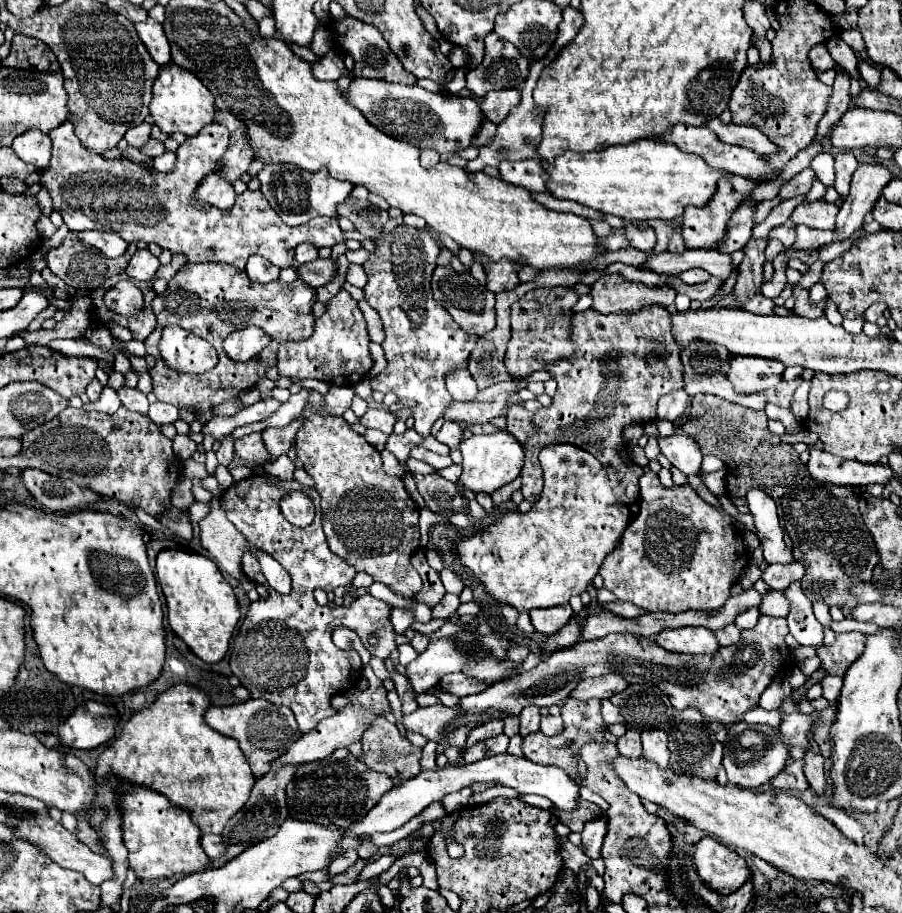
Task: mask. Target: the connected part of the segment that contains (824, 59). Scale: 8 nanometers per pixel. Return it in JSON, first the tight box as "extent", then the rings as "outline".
{"extent":[809,43,835,71],"outline":[[[819,43],[819,47],[811,47],[809,59],[811,59],[811,65],[813,65],[815,71],[827,71],[827,69],[831,69],[835,65],[833,57],[825,49],[825,43]]]}

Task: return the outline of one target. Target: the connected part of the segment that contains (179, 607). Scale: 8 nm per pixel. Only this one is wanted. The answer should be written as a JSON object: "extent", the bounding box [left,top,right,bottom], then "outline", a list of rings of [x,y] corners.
{"extent":[157,549,239,663],"outline":[[[165,549],[157,555],[157,579],[167,601],[167,619],[171,629],[191,647],[205,663],[219,663],[239,621],[239,605],[233,587],[221,575],[217,565],[199,553]]]}

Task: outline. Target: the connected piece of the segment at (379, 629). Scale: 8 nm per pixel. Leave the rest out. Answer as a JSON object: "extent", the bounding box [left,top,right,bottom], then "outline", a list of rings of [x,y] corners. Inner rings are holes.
{"extent":[221,477,397,733],"outline":[[[247,477],[223,491],[221,509],[225,511],[227,519],[247,537],[249,543],[267,551],[285,567],[293,585],[289,595],[281,595],[275,589],[269,589],[265,603],[259,599],[257,603],[249,605],[247,617],[231,647],[231,671],[235,677],[239,677],[241,685],[251,691],[251,697],[261,697],[275,705],[287,705],[295,713],[301,733],[307,733],[327,715],[335,715],[331,697],[355,687],[363,677],[359,655],[355,651],[339,649],[331,641],[333,629],[341,625],[353,629],[361,637],[363,645],[367,645],[369,633],[377,633],[381,637],[381,645],[377,645],[377,649],[387,649],[385,653],[377,655],[387,659],[397,649],[395,631],[389,621],[391,605],[371,595],[347,607],[321,607],[315,603],[313,589],[321,587],[329,591],[341,585],[349,585],[355,577],[355,569],[339,559],[339,555],[335,555],[325,541],[320,495],[315,489],[309,489],[297,481],[281,481],[279,485],[273,485],[267,477]],[[291,489],[305,491],[315,501],[315,521],[305,529],[291,525],[281,515],[279,501]]]}

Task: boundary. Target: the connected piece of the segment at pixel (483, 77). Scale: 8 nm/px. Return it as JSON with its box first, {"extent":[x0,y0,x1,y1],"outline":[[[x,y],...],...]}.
{"extent":[467,33,529,97],"outline":[[[489,33],[483,61],[467,71],[467,89],[485,97],[493,89],[521,89],[529,75],[529,61],[511,43]]]}

